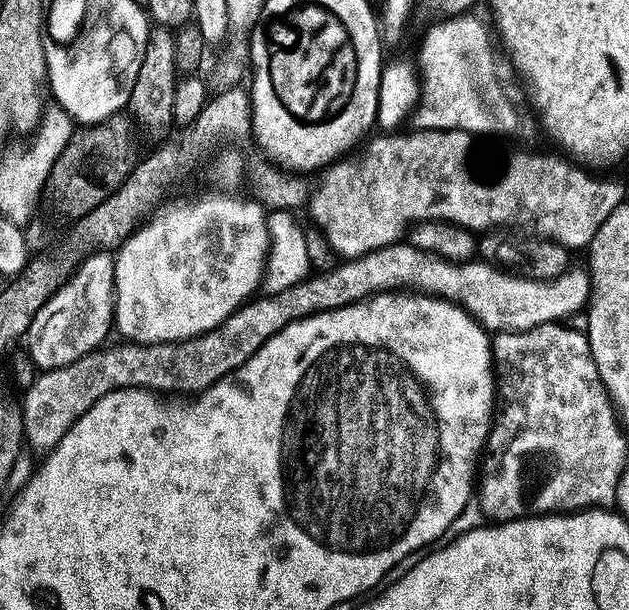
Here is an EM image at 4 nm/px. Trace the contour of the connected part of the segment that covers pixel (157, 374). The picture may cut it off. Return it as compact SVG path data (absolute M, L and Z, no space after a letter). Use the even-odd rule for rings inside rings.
M410 241L391 243L359 259L336 262L332 271L308 274L289 289L260 294L225 317L221 325L196 339L184 339L182 343L123 345L127 347L107 345L64 367L40 370L22 392L25 443L40 453L53 450L57 441L65 437L68 429L95 402L105 397L105 393L120 391L122 387L142 387L156 393L204 391L221 377L245 365L245 361L249 361L269 337L285 329L285 325L322 311L364 302L372 295L395 293L400 289L434 295L448 303L456 303L488 333L528 331L537 325L567 321L570 315L588 306L592 293L590 274L584 268L582 271L574 267L555 279L528 279L482 261L454 263L437 257L432 251L417 249Z

